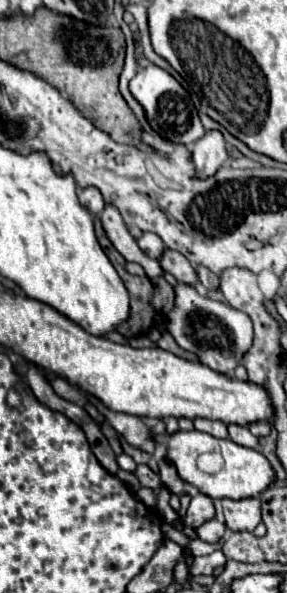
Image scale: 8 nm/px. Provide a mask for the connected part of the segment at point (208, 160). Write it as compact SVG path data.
M208 130L192 148L192 160L202 178L212 176L228 158L226 140L218 130Z

